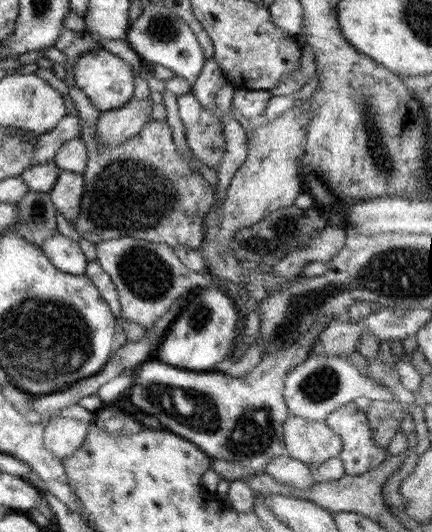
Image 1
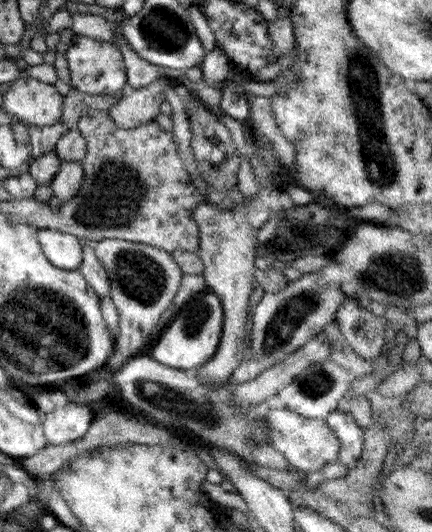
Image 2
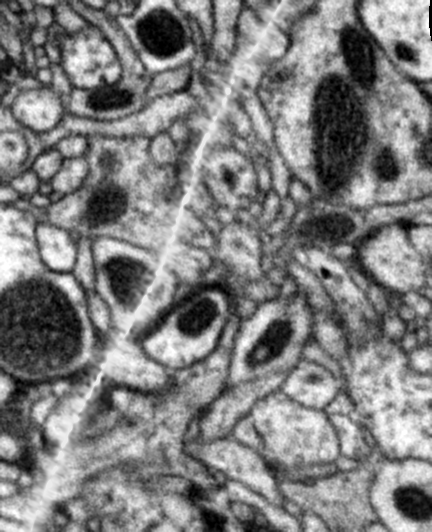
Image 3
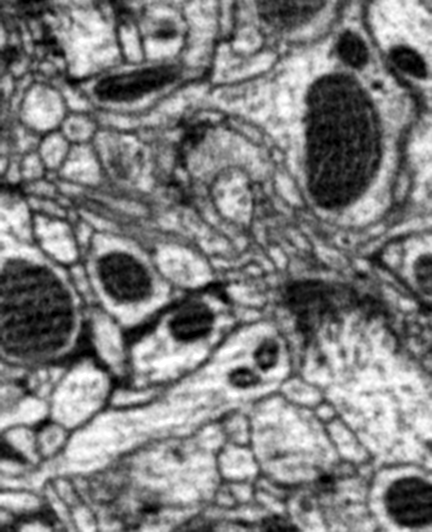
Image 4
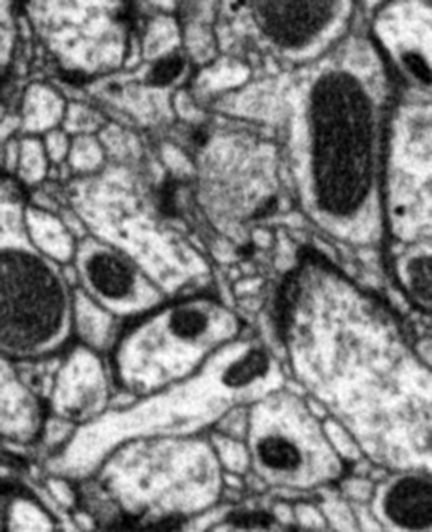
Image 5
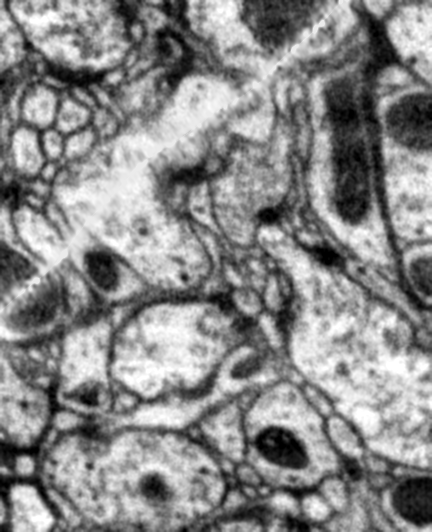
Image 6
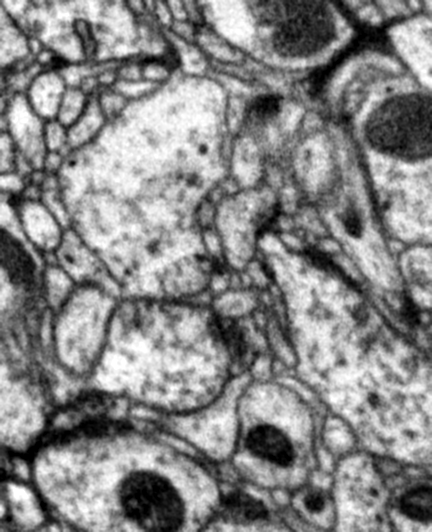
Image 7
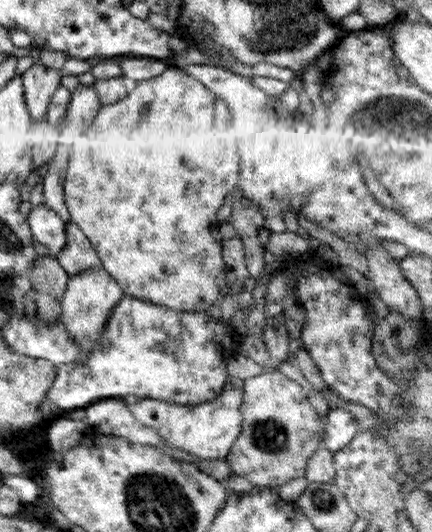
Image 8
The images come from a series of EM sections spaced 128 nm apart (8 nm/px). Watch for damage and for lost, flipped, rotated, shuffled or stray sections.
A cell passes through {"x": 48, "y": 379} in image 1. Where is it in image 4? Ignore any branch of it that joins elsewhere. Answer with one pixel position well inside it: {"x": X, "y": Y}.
{"x": 29, "y": 312}

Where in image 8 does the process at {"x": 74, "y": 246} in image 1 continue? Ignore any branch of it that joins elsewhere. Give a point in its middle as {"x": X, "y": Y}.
{"x": 46, "y": 226}

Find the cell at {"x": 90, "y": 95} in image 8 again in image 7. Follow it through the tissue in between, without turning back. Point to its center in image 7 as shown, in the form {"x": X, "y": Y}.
{"x": 85, "y": 131}

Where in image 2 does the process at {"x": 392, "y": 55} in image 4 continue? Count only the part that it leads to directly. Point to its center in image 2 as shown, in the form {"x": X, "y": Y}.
{"x": 408, "y": 26}

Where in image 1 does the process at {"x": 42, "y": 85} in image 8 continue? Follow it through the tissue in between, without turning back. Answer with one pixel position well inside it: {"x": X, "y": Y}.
{"x": 24, "y": 103}

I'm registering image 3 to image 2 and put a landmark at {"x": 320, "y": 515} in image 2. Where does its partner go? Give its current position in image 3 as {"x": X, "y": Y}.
{"x": 323, "y": 510}

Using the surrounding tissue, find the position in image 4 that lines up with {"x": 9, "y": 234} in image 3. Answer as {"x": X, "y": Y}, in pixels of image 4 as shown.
{"x": 12, "y": 229}

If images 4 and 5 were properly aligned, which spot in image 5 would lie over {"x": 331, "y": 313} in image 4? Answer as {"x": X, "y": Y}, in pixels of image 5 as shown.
{"x": 331, "y": 313}

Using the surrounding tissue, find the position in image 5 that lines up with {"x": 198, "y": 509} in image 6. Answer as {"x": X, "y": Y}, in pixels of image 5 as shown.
{"x": 193, "y": 513}

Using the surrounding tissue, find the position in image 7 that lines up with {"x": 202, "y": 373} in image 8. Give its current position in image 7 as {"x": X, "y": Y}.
{"x": 194, "y": 373}

